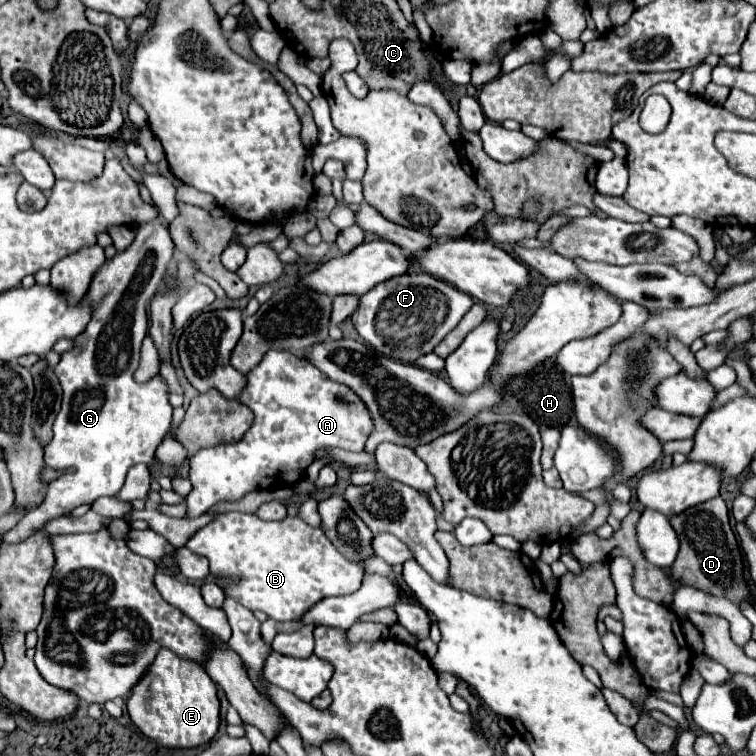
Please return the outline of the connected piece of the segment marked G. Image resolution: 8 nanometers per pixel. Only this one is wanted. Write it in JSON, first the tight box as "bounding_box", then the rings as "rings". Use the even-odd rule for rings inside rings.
{"bounding_box":[3,219,173,543],"rings":[[[161,219],[137,227],[137,237],[133,245],[121,253],[117,253],[111,261],[105,261],[103,267],[95,273],[87,293],[81,301],[85,301],[91,311],[91,321],[87,323],[85,331],[73,339],[73,349],[61,355],[59,365],[55,367],[55,375],[63,387],[63,401],[61,411],[53,423],[53,439],[45,447],[45,465],[55,471],[61,471],[55,481],[49,483],[45,501],[31,509],[19,523],[13,527],[3,541],[17,543],[23,541],[27,535],[33,535],[47,519],[61,517],[71,513],[75,507],[83,503],[93,503],[97,497],[115,495],[121,485],[125,483],[127,471],[137,465],[149,465],[155,459],[155,449],[167,435],[171,427],[171,403],[169,403],[169,387],[161,375],[155,375],[147,383],[137,383],[133,373],[139,369],[139,351],[141,341],[149,327],[147,305],[161,285],[163,273],[167,263],[173,257],[173,241],[169,237],[169,229]]]}

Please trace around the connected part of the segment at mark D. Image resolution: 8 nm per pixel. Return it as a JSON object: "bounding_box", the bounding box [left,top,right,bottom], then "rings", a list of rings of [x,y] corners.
{"bounding_box":[671,497,749,603],"rings":[[[723,497],[709,499],[681,515],[673,515],[671,525],[681,541],[677,561],[671,565],[671,575],[675,581],[713,595],[723,595],[733,603],[741,603],[745,597],[749,597],[749,589],[743,579],[741,549],[731,531],[729,511]]]}

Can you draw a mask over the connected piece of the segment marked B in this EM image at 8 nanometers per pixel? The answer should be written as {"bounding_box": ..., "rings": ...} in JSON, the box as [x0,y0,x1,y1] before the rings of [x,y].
{"bounding_box":[187,513,363,621],"rings":[[[223,513],[217,515],[211,523],[201,527],[187,543],[193,553],[203,555],[211,563],[211,571],[217,575],[223,575],[227,579],[233,579],[237,575],[237,583],[233,581],[233,587],[227,583],[219,583],[225,593],[231,597],[237,597],[241,605],[247,609],[259,609],[265,611],[275,621],[293,621],[301,619],[317,601],[333,595],[347,595],[359,589],[363,579],[363,569],[343,557],[335,545],[325,537],[321,529],[313,529],[311,525],[305,525],[299,517],[285,517],[281,521],[263,521],[257,515],[245,515],[245,513]]]}

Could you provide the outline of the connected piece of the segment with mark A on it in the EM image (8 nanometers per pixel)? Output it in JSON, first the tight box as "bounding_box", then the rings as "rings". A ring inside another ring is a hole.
{"bounding_box":[187,351,373,517],"rings":[[[269,351],[263,355],[261,363],[247,373],[247,387],[241,393],[239,401],[253,409],[255,421],[253,427],[245,433],[245,437],[231,445],[217,445],[213,449],[201,449],[191,457],[191,483],[193,489],[187,495],[187,515],[199,517],[209,511],[217,501],[237,501],[249,491],[257,489],[279,489],[291,487],[297,477],[305,473],[309,463],[313,461],[313,453],[317,447],[339,447],[345,451],[363,451],[365,441],[373,431],[373,419],[369,409],[361,401],[357,393],[353,393],[347,385],[337,383],[317,367],[309,365],[309,361],[295,357],[289,351]]]}

